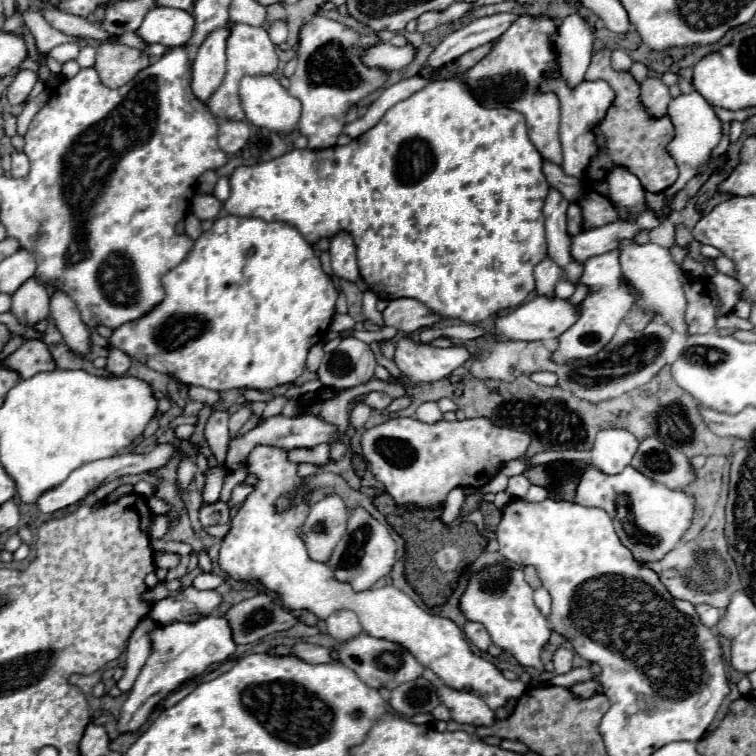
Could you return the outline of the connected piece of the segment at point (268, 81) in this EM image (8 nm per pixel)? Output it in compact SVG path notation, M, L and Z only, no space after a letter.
M244 76L240 82L240 100L246 114L246 120L258 128L268 128L272 132L290 132L298 126L300 118L300 100L290 96L282 84L272 76Z

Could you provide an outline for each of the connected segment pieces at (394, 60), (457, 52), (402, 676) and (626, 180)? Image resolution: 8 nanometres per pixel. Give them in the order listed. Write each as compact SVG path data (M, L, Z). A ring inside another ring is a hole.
M388 42L370 46L370 48L362 48L360 50L360 60L364 60L366 66L370 68L384 68L384 70L398 70L398 68L406 68L412 58L414 58L414 46L406 44L402 48L396 48Z
M494 14L494 16L472 20L468 26L446 36L446 40L442 40L438 48L430 54L430 58L426 60L426 66L432 66L432 68L442 66L482 44L496 40L502 32L506 32L506 28L514 20L516 20L516 14Z
M360 634L356 638L352 638L348 644L338 646L338 654L340 654L340 662L348 668L352 668L360 680L364 680L364 684L368 684L370 688L396 688L408 680L416 680L422 676L424 666L418 664L418 660L404 650L400 644L388 642L388 640L380 640L380 638L372 638L368 634Z
M626 168L610 170L606 182L610 188L608 190L610 200L614 204L620 204L620 208L628 208L628 212L632 212L632 216L636 216L636 212L640 212L640 208L646 206L642 184Z

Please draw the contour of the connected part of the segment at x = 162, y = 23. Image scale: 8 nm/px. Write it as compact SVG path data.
M156 6L148 10L136 34L148 44L158 42L164 44L166 48L174 48L188 44L188 40L192 38L192 30L194 18L190 12Z

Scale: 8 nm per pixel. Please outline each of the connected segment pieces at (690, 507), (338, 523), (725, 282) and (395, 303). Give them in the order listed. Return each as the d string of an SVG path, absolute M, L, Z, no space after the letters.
M588 466L580 478L574 502L606 510L614 522L620 542L632 552L634 560L642 564L662 560L680 542L694 516L694 498L690 494L664 488L664 484L656 484L632 466L614 476Z
M330 494L310 506L310 516L302 528L302 540L312 560L328 562L332 550L340 542L340 536L344 536L346 520L346 506L336 494Z
M714 274L714 276L710 276L710 282L714 284L714 288L718 292L720 308L716 308L716 316L728 314L732 310L732 306L738 302L742 286L732 276L726 276L726 274Z
M396 298L390 300L388 306L382 310L384 324L394 326L404 334L412 334L424 326L432 326L440 320L438 314L430 312L424 304L412 298Z

